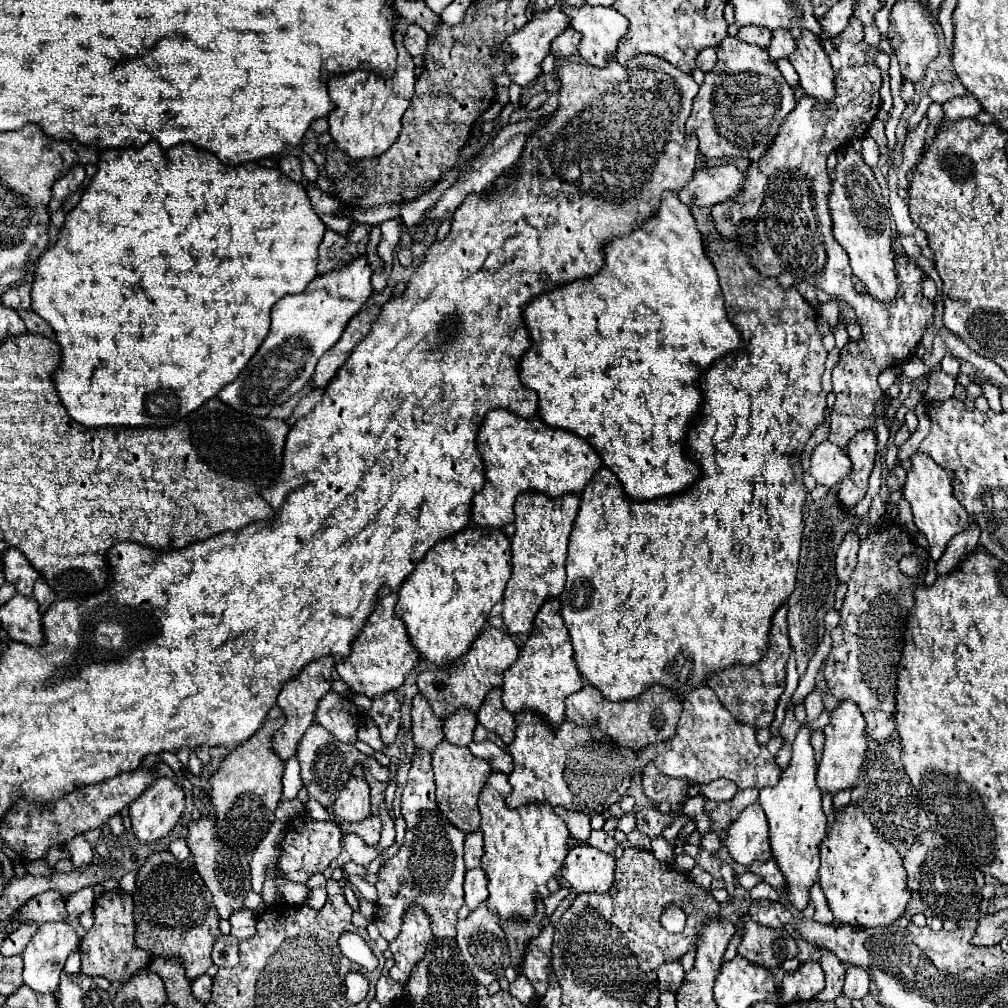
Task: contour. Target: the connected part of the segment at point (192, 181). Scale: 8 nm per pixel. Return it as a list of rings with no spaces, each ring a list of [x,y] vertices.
[[[150,140],[144,148],[108,148],[100,154],[98,172],[90,186],[82,194],[80,202],[68,212],[62,232],[56,244],[40,256],[36,264],[36,278],[32,284],[32,310],[38,312],[56,332],[56,340],[62,346],[62,362],[54,372],[54,382],[62,404],[70,416],[88,426],[152,426],[166,428],[186,414],[194,412],[208,398],[216,396],[226,384],[236,380],[240,370],[256,354],[266,340],[270,328],[270,310],[284,294],[302,292],[318,268],[318,244],[326,232],[324,222],[312,210],[310,198],[302,184],[290,180],[282,170],[264,168],[260,164],[226,166],[212,152],[182,142],[174,148],[162,148],[156,140]]]

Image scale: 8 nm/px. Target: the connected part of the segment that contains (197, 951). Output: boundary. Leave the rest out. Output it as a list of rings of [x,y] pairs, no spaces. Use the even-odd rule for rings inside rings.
[[[154,852],[146,864],[138,872],[136,880],[136,892],[132,894],[134,898],[134,920],[136,920],[136,946],[150,952],[152,958],[178,958],[186,970],[186,978],[192,982],[194,978],[202,976],[210,966],[212,966],[212,944],[220,936],[218,930],[218,912],[212,904],[210,890],[202,882],[200,874],[196,872],[194,866],[190,866],[186,860],[180,862],[176,860],[170,852]]]

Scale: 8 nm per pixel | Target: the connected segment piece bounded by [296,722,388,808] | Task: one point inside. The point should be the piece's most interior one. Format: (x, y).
(326, 764)

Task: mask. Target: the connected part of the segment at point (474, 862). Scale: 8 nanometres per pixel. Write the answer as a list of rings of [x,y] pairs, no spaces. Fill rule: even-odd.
[[[480,832],[466,834],[466,840],[464,840],[464,864],[466,864],[466,870],[472,870],[472,868],[480,866],[482,856],[484,856],[482,834]]]

